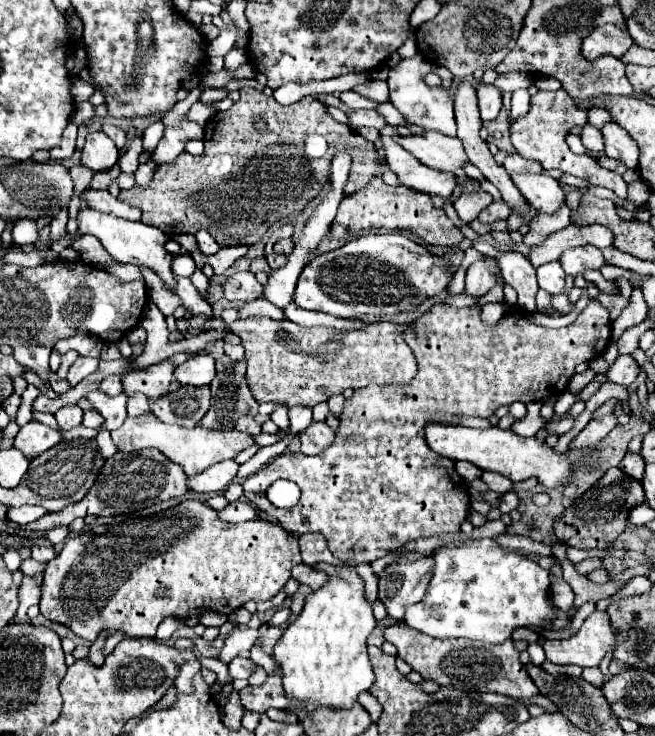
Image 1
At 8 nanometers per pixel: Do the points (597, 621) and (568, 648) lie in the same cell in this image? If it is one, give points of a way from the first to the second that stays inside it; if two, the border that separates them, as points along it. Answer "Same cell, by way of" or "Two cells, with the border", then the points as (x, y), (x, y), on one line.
Same cell, by way of (588, 641)

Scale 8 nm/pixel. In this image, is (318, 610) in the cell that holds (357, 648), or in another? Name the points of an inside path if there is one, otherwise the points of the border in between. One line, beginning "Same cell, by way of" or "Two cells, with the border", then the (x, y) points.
Same cell, by way of (313, 619)

